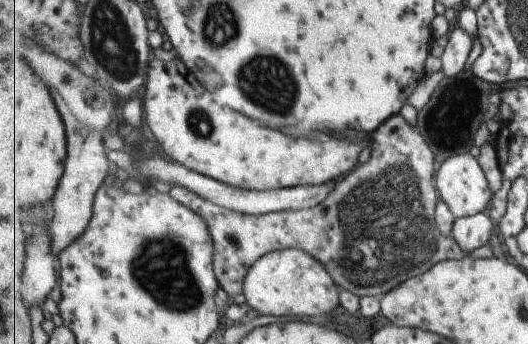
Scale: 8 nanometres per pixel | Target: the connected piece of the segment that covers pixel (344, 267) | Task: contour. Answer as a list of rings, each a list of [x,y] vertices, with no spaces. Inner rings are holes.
[[[402,114],[395,115],[392,116],[392,119],[389,119],[383,126],[380,126],[372,134],[372,138],[372,154],[369,160],[366,163],[357,166],[353,172],[350,172],[344,178],[341,178],[336,183],[334,192],[328,196],[327,200],[324,200],[324,203],[316,207],[306,209],[305,211],[281,211],[260,215],[241,214],[240,212],[235,212],[234,210],[228,210],[228,208],[224,208],[224,206],[214,204],[214,202],[206,200],[204,196],[198,196],[196,192],[190,192],[190,190],[188,190],[186,186],[182,186],[182,184],[172,186],[169,194],[174,198],[174,200],[178,200],[179,202],[182,202],[184,206],[192,208],[196,214],[200,214],[200,216],[207,221],[208,230],[212,232],[214,246],[216,246],[216,254],[214,254],[216,277],[218,278],[219,286],[227,293],[230,299],[234,296],[234,294],[243,293],[244,278],[248,275],[248,270],[250,270],[252,264],[256,263],[256,260],[260,260],[262,256],[266,256],[266,254],[269,254],[270,252],[286,249],[287,247],[304,250],[307,254],[315,257],[316,260],[318,260],[328,270],[328,272],[330,272],[332,280],[334,280],[334,282],[336,282],[341,289],[350,290],[350,292],[357,294],[358,297],[374,296],[378,299],[382,299],[384,294],[391,292],[394,288],[396,288],[396,286],[402,284],[402,282],[406,282],[406,280],[409,280],[410,278],[415,278],[416,276],[425,274],[436,264],[441,261],[448,260],[448,258],[452,258],[452,260],[463,260],[466,256],[477,259],[493,258],[493,243],[478,248],[477,250],[472,250],[472,252],[466,252],[466,250],[463,250],[460,247],[460,244],[458,244],[452,236],[444,236],[442,230],[440,230],[435,218],[436,206],[438,206],[438,200],[440,200],[441,197],[438,196],[437,188],[434,188],[434,172],[436,172],[436,166],[434,166],[434,152],[432,152],[432,150],[430,150],[430,146],[424,142],[424,138],[420,136],[420,132],[416,130],[416,127],[410,126],[410,124],[408,124],[408,120],[406,120]]]

